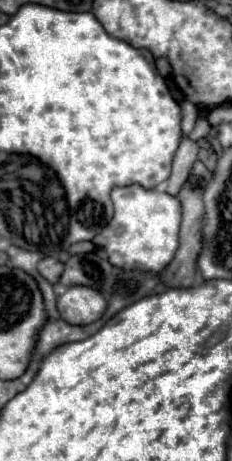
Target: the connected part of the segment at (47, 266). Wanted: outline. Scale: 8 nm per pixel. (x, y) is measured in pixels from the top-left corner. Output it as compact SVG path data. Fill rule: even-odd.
M46 257L46 259L40 259L38 271L42 273L44 279L48 279L50 283L56 283L58 277L62 275L62 263L58 259L54 259L54 257Z

